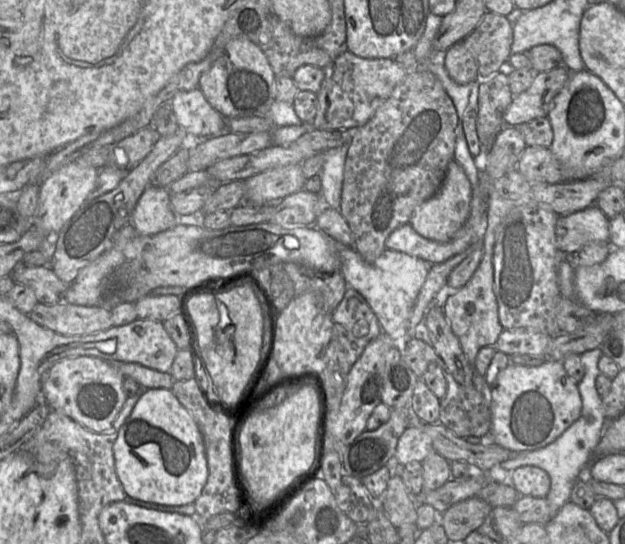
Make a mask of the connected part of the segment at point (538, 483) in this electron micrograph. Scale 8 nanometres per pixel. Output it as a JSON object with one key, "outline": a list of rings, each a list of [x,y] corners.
{"outline":[[[521,466],[512,472],[513,486],[522,496],[546,498],[551,480],[543,469],[536,466]]]}

